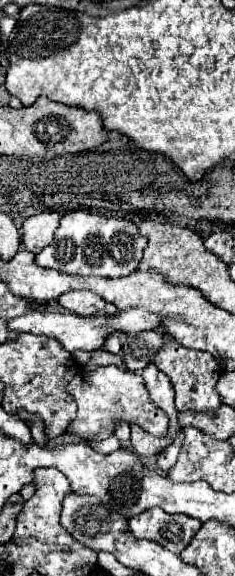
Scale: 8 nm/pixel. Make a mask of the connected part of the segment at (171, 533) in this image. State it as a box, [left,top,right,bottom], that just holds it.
[129,507,201,553]

